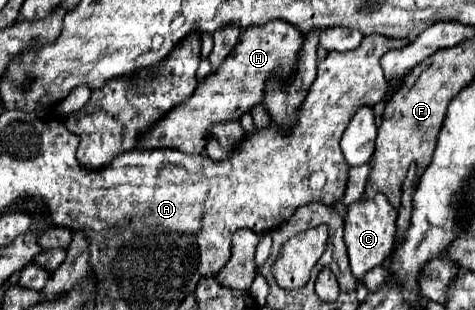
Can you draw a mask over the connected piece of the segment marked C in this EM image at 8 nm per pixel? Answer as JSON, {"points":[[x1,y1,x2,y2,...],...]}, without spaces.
{"points":[[377,194,371,200,359,200,347,208,345,244,347,244,347,252,349,252,351,272,355,278,363,278,365,272,383,264,391,256,393,246,397,242,395,220,397,220,397,210,381,194]]}

